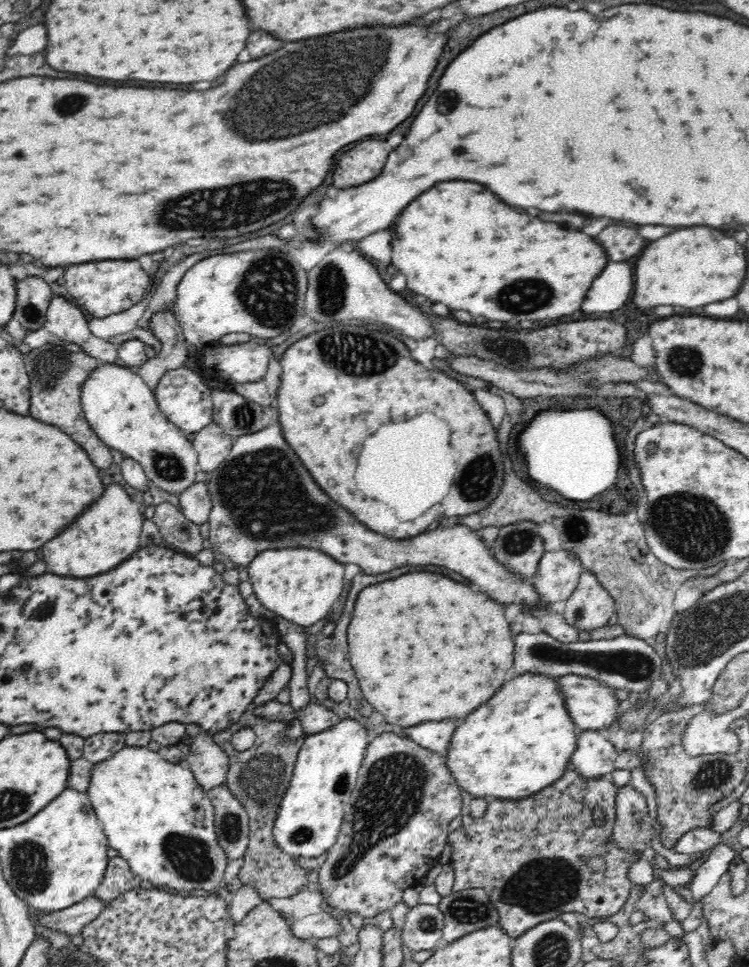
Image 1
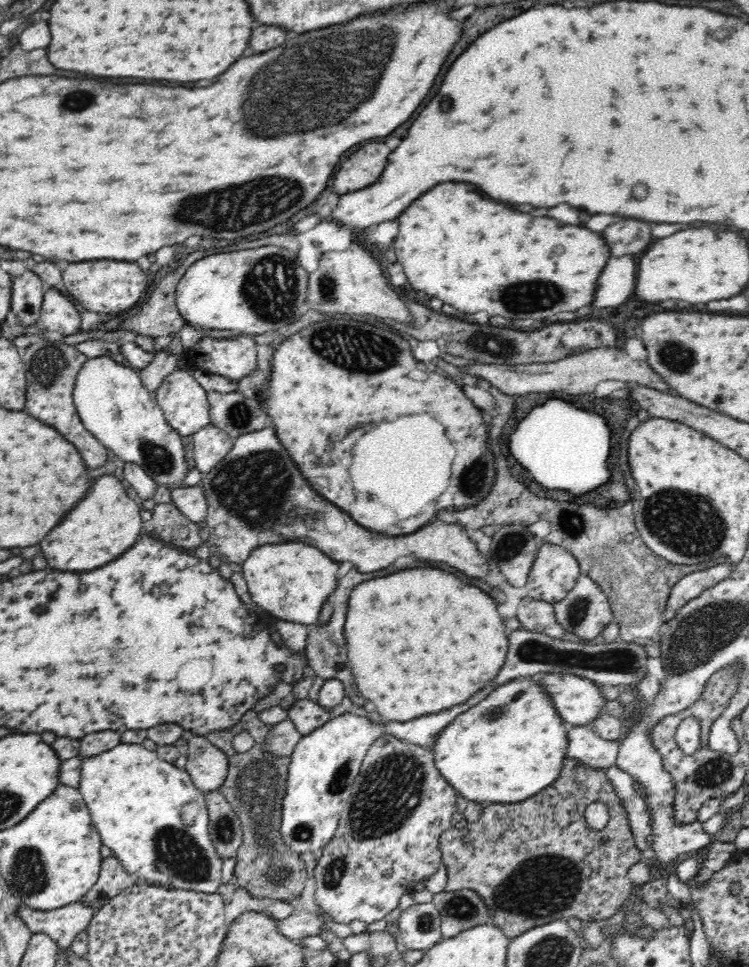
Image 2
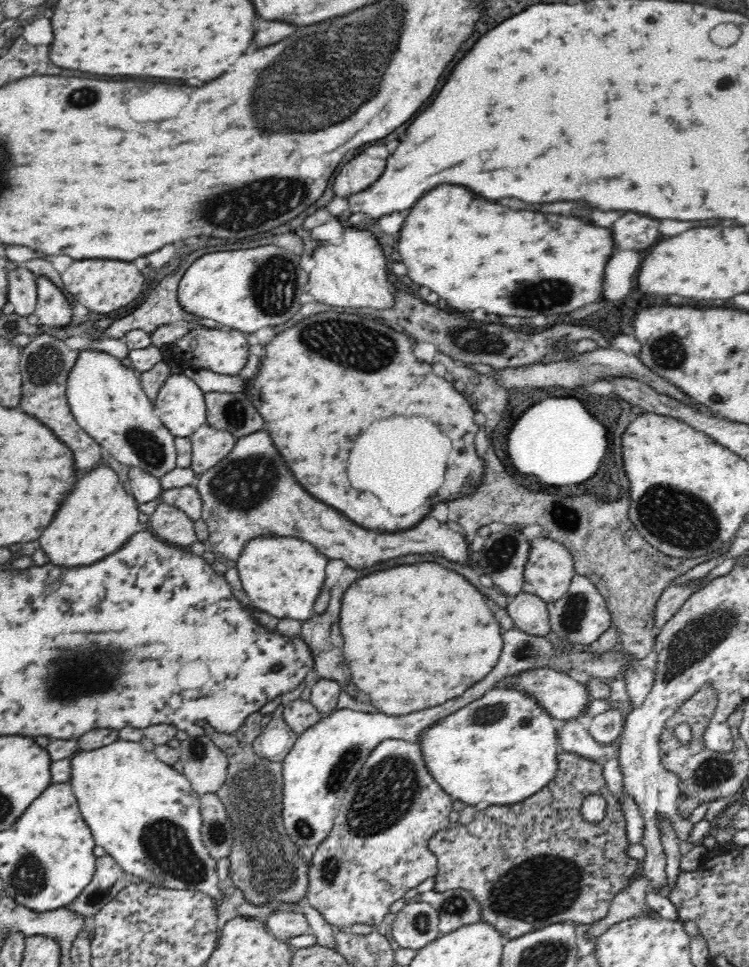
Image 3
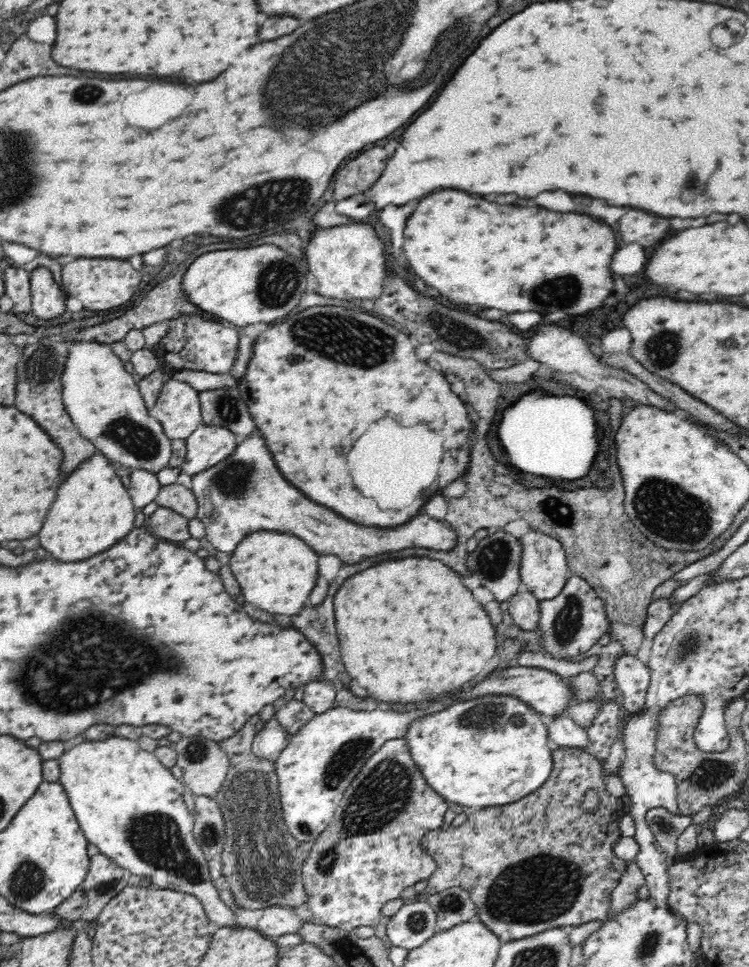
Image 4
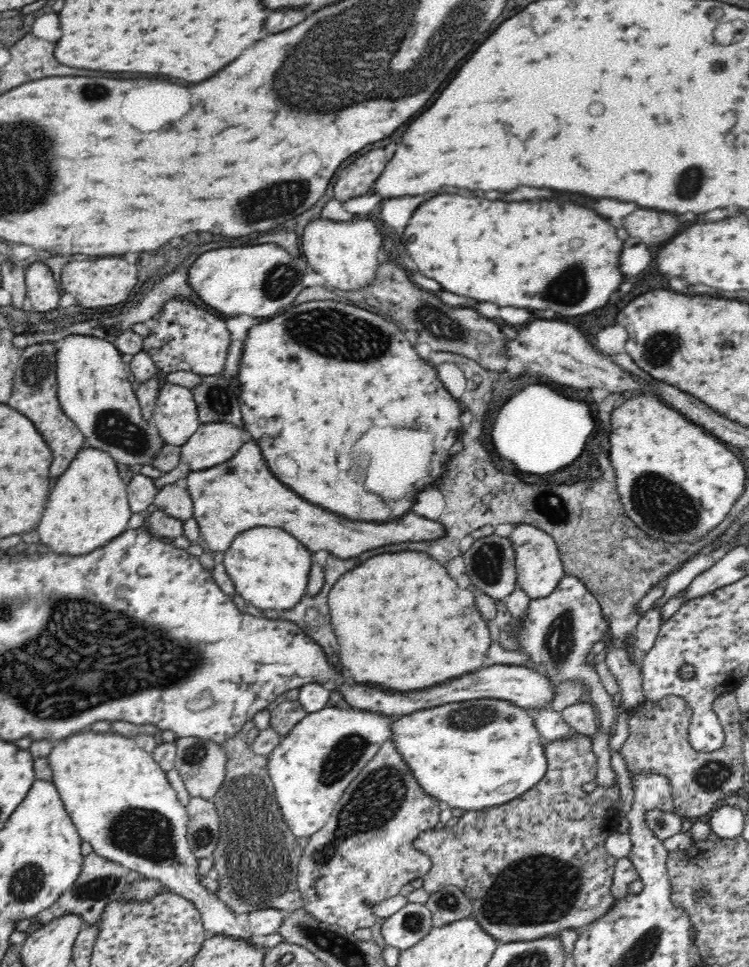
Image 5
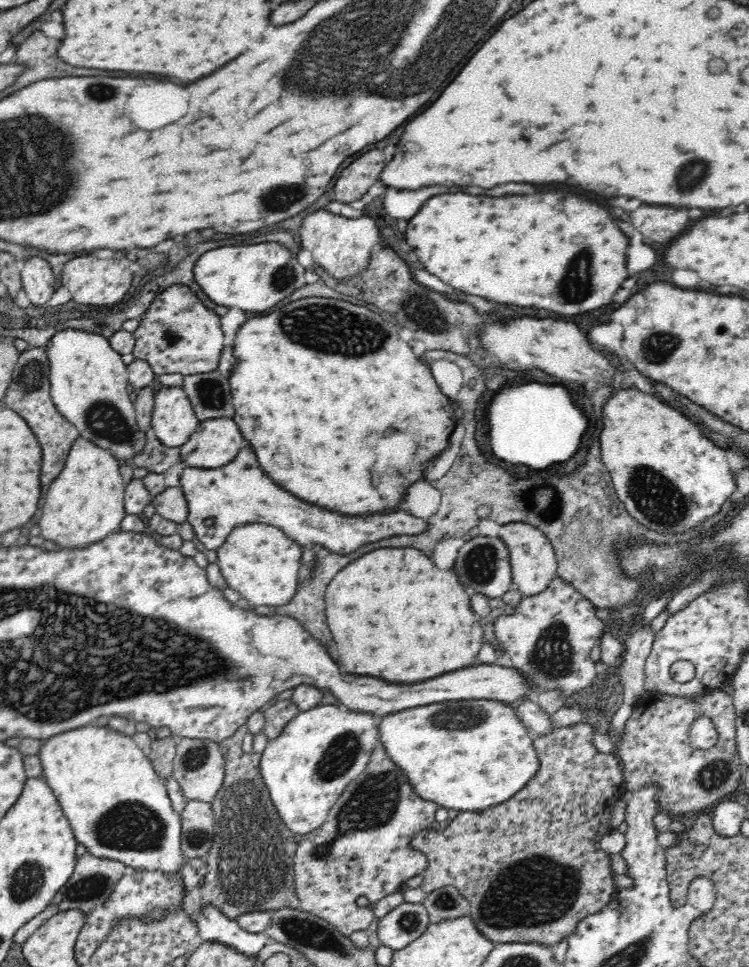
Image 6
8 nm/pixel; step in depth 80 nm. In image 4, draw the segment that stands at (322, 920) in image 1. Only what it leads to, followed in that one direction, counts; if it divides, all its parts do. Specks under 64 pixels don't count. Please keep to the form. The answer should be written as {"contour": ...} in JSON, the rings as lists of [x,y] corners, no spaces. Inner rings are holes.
{"contour":[[[269,906],[263,909],[262,917],[254,929],[266,938],[294,934],[302,926],[303,920],[294,914],[293,909],[283,906]]]}

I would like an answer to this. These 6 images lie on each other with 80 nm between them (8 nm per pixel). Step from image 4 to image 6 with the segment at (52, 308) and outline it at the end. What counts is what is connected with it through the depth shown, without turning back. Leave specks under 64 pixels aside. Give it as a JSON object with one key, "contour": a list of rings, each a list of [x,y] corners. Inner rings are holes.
{"contour":[[[28,256],[22,262],[20,278],[23,289],[33,305],[42,307],[56,290],[52,267],[45,259],[37,256]]]}

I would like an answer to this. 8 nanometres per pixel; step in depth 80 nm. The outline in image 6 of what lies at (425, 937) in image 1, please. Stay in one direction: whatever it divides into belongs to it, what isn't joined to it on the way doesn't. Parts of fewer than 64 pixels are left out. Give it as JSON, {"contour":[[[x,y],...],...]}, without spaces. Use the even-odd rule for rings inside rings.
{"contour":[[[403,902],[380,918],[376,926],[376,935],[380,944],[402,950],[416,940],[429,925],[429,913],[421,904]]]}

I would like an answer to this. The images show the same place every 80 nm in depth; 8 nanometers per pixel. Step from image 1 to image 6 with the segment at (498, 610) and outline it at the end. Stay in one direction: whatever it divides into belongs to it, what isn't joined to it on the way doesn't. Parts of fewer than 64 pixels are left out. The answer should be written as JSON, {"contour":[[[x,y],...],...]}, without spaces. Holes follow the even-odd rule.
{"contour":[[[378,548],[372,552],[364,553],[360,558],[356,557],[354,562],[350,562],[344,570],[340,570],[340,574],[336,574],[331,581],[326,584],[325,598],[325,615],[326,622],[332,635],[333,642],[336,643],[336,662],[343,672],[350,674],[359,674],[360,676],[376,676],[376,678],[384,678],[388,682],[402,682],[402,684],[410,684],[410,682],[418,682],[418,680],[428,680],[430,676],[440,676],[444,672],[452,672],[452,670],[460,670],[462,666],[470,666],[477,664],[476,654],[485,642],[482,636],[482,627],[477,621],[470,607],[470,599],[464,592],[463,585],[458,581],[456,573],[453,570],[440,568],[436,563],[428,557],[423,551],[414,548]]]}

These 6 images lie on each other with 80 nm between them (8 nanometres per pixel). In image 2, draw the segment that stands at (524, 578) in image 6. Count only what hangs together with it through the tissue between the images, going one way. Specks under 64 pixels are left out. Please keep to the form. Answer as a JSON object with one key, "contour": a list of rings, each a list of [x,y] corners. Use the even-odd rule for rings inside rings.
{"contour":[[[544,539],[528,572],[527,596],[549,603],[560,602],[580,575],[576,557],[564,547]]]}

